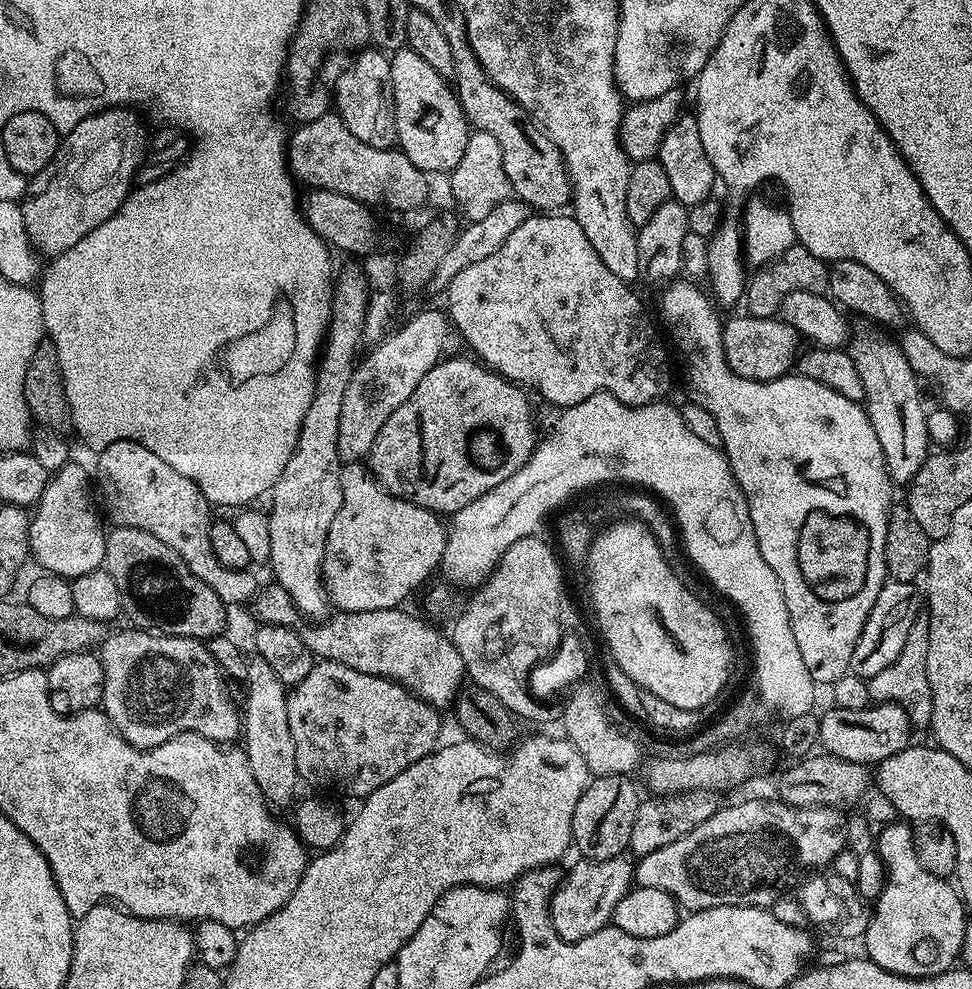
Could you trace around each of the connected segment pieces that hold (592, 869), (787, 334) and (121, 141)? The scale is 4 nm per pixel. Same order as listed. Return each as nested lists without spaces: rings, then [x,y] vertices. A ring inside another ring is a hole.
[[[624,856],[609,860],[577,859],[577,864],[568,872],[564,881],[555,885],[547,905],[548,915],[552,917],[552,928],[568,944],[578,942],[598,930],[609,927],[614,906],[622,902],[634,884],[634,864]]]
[[[741,314],[733,320],[725,319],[723,325],[726,362],[730,370],[734,370],[734,374],[751,380],[773,380],[789,375],[798,355],[798,334],[783,319],[754,318]]]
[[[129,107],[106,108],[96,112],[90,118],[78,122],[74,130],[63,133],[58,150],[48,165],[31,177],[28,191],[20,204],[22,218],[33,248],[44,258],[61,256],[70,246],[78,246],[90,230],[102,226],[124,205],[124,199],[133,191],[136,169],[146,155],[144,148],[144,124],[140,121],[141,113]]]

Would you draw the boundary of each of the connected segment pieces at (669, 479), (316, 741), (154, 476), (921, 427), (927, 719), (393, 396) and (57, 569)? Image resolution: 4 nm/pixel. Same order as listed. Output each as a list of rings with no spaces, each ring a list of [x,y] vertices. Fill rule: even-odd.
[[[596,392],[586,398],[586,402],[578,402],[563,409],[552,433],[537,443],[528,461],[518,471],[510,474],[506,482],[498,482],[498,486],[482,494],[482,498],[474,498],[470,506],[462,506],[462,510],[451,513],[442,572],[453,580],[453,585],[479,583],[491,574],[502,554],[506,554],[508,547],[518,542],[518,538],[537,535],[548,515],[551,517],[557,510],[563,509],[585,490],[611,485],[611,480],[621,480],[619,483],[624,486],[639,486],[655,494],[667,505],[678,525],[683,551],[688,560],[721,597],[735,605],[736,611],[742,617],[743,627],[746,630],[748,627],[748,636],[752,639],[750,652],[754,657],[754,672],[756,668],[754,688],[758,693],[759,703],[763,707],[765,704],[772,712],[781,712],[781,717],[784,718],[811,712],[818,684],[810,678],[810,670],[806,670],[806,662],[802,662],[802,654],[798,654],[798,641],[794,639],[794,630],[790,626],[782,582],[778,582],[778,574],[774,574],[774,570],[766,566],[766,558],[762,558],[754,526],[750,522],[750,510],[736,484],[732,468],[728,465],[728,457],[720,448],[706,446],[702,438],[697,438],[695,434],[690,434],[690,430],[686,430],[679,407],[675,403],[664,403],[668,402],[643,404],[633,408],[608,392]]]
[[[317,659],[310,674],[302,682],[291,685],[286,702],[286,718],[290,718],[290,738],[294,738],[296,774],[301,781],[316,788],[329,788],[344,796],[363,798],[374,794],[378,786],[386,786],[390,778],[398,778],[406,766],[429,756],[437,747],[441,713],[425,700],[419,700],[397,680],[362,674],[342,666],[342,662]]]
[[[133,440],[114,442],[101,450],[95,459],[94,480],[97,485],[100,483],[98,496],[100,500],[104,499],[103,511],[108,520],[113,520],[113,525],[146,530],[146,534],[154,534],[154,538],[166,542],[166,546],[190,566],[190,574],[202,578],[202,582],[222,598],[224,605],[247,605],[251,601],[258,591],[256,576],[252,570],[230,570],[218,562],[214,546],[210,546],[214,516],[208,513],[210,505],[197,484]]]
[[[876,332],[853,335],[846,351],[858,370],[858,378],[862,378],[862,404],[870,418],[870,426],[874,426],[874,434],[878,434],[878,446],[882,446],[888,477],[893,485],[907,486],[930,454],[928,412],[920,397],[921,381],[899,343],[888,337],[891,335]]]
[[[921,610],[910,626],[910,634],[906,634],[906,642],[898,658],[894,658],[886,670],[867,677],[869,701],[902,706],[916,730],[927,729],[932,723],[932,691],[926,674],[926,654],[930,654],[930,626],[927,611]]]
[[[428,308],[412,316],[396,333],[385,335],[375,345],[368,357],[359,361],[358,367],[346,386],[342,401],[342,414],[338,417],[338,454],[341,461],[360,462],[370,454],[378,430],[386,426],[386,418],[414,394],[418,382],[434,365],[439,364],[444,352],[444,339],[450,332],[450,320],[443,311]],[[393,335],[393,336],[392,336]],[[444,352],[444,353],[443,353]]]
[[[70,460],[49,477],[35,505],[36,512],[33,511],[28,525],[29,555],[33,562],[35,560],[42,567],[39,569],[49,575],[73,580],[103,567],[108,532],[102,524],[104,520],[90,486],[92,480],[89,471],[87,474],[74,460]]]

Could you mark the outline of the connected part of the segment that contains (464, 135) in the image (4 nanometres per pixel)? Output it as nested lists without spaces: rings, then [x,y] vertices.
[[[410,47],[399,48],[397,52],[391,53],[390,59],[392,62],[390,82],[396,107],[396,143],[399,151],[404,152],[406,158],[410,158],[410,162],[414,162],[414,166],[425,174],[431,174],[431,172],[451,174],[458,166],[458,162],[462,162],[462,153],[466,150],[470,131],[468,119],[453,85]]]

